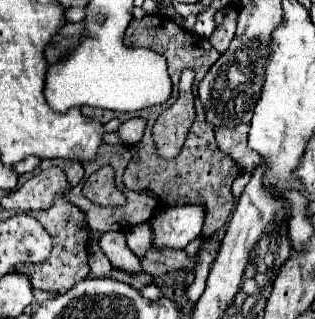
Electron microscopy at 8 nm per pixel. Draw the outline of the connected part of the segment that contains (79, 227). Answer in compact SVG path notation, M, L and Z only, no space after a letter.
M57 196L53 206L47 208L47 210L39 210L39 212L33 212L33 218L37 218L43 228L49 232L51 240L53 240L53 250L51 250L51 256L47 262L41 262L40 264L23 264L19 268L21 274L25 274L31 282L33 288L39 288L39 290L47 290L51 294L65 294L69 288L73 288L77 282L85 280L85 276L89 274L89 264L87 264L87 234L89 234L89 228L87 228L87 222L85 222L85 216L83 212L71 204L65 196Z

